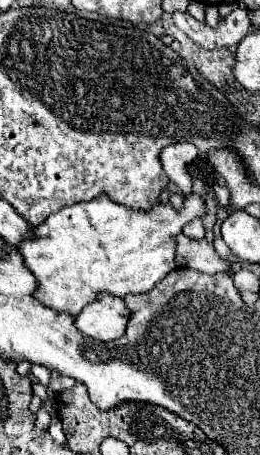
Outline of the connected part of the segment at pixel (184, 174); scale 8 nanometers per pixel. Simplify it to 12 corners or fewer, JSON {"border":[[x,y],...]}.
{"border":[[191,143],[161,151],[167,177],[191,193],[189,163],[199,155]]}

